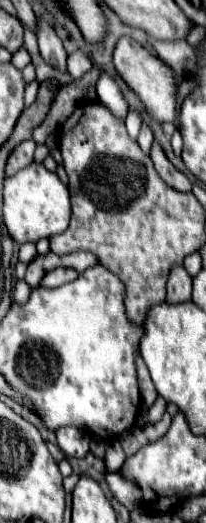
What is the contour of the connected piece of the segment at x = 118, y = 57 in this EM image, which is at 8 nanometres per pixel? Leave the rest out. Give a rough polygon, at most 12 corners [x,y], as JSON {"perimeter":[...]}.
{"perimeter":[[131,37],[113,63],[159,123],[175,121],[173,69]]}

